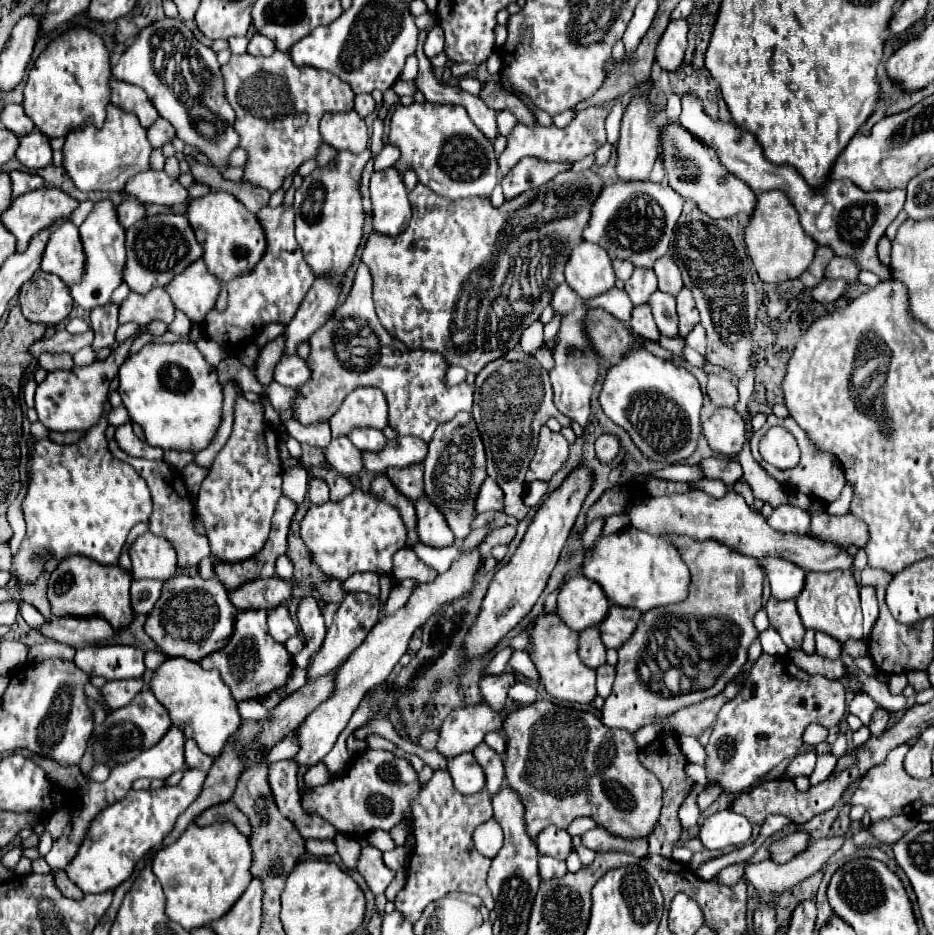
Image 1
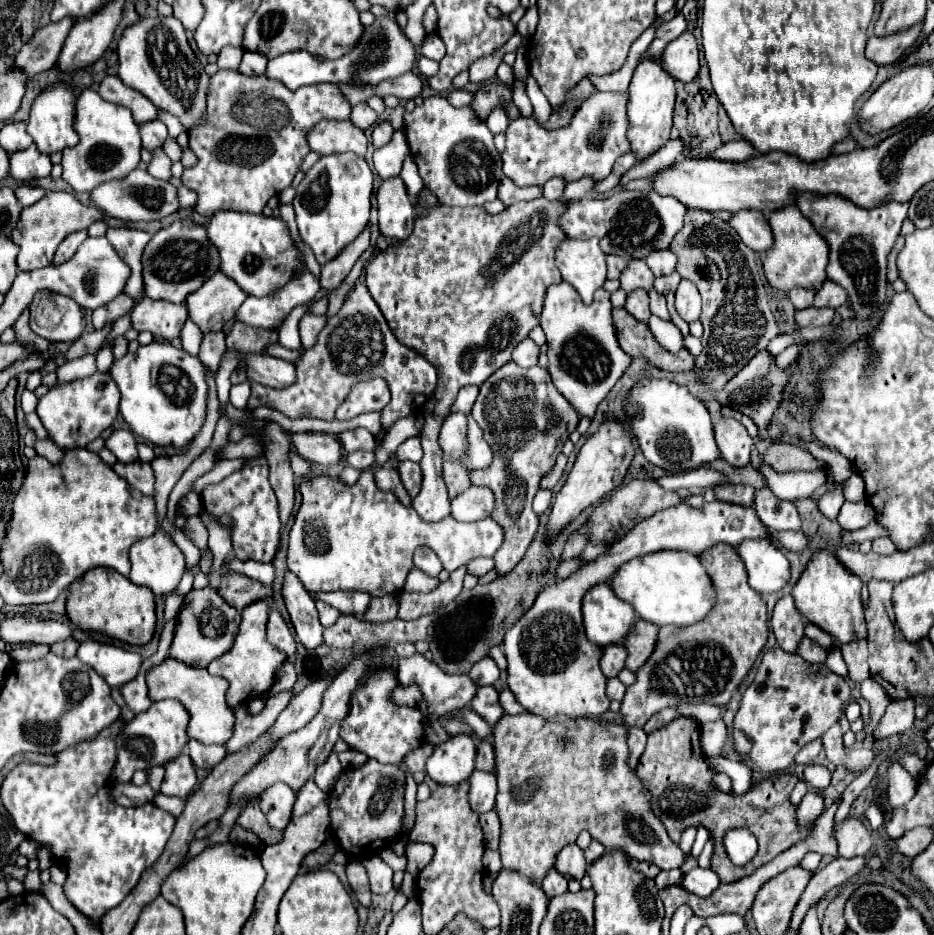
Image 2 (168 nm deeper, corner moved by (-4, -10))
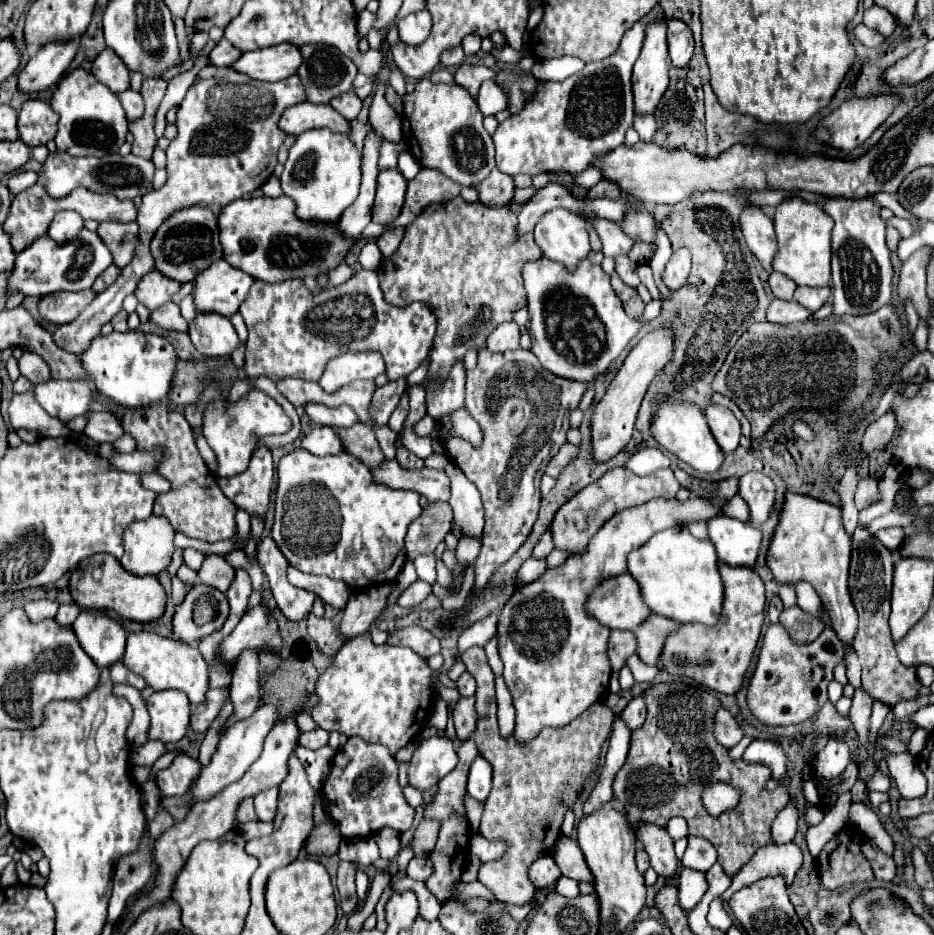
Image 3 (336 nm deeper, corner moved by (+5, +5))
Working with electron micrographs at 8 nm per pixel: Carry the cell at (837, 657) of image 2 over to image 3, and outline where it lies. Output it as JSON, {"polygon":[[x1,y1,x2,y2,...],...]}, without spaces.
{"polygon":[[797,581,795,583,795,591,797,591,797,605,805,611,805,613,821,613,819,611,819,603,821,603,821,599,819,599,819,595,815,593,815,589,807,583,807,581]]}

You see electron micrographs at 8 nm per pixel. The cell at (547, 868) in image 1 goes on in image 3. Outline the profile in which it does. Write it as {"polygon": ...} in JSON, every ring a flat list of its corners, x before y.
{"polygon":[[543,855,531,863,527,875,537,889,543,889,543,887,551,887,561,877,561,871,551,855]]}

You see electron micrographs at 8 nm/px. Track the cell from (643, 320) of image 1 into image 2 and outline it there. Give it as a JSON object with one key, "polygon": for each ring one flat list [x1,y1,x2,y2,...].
{"polygon":[[636,290,632,294,628,294,626,306,624,306,638,322,648,324,650,320,650,310,648,310,648,294,644,290]]}

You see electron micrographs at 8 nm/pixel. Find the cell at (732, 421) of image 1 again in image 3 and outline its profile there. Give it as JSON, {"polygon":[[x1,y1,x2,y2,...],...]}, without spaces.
{"polygon":[[709,405,705,409,705,417,723,453,735,451,739,447,739,437,741,437,741,425,737,417,727,407,721,407,721,405]]}

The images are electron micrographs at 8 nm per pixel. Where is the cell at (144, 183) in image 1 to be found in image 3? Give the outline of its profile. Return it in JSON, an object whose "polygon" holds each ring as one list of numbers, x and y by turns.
{"polygon":[[55,151,55,153,49,153,41,169,43,185,51,197,65,197,73,189,85,187,95,193,111,193,119,199,135,199,151,191,153,173,155,173,153,161,135,157,133,153,127,157,121,157,119,153,105,155,105,157,71,157,67,153]]}

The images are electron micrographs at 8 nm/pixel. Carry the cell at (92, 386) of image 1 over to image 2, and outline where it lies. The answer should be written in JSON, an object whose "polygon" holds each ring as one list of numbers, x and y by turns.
{"polygon":[[96,372,92,376,50,388,48,394,40,398,36,414,56,446,62,450,70,450,88,446,106,428,110,428,118,416,118,402,120,390,116,388,116,384,112,384,112,376,108,376,108,372]]}

